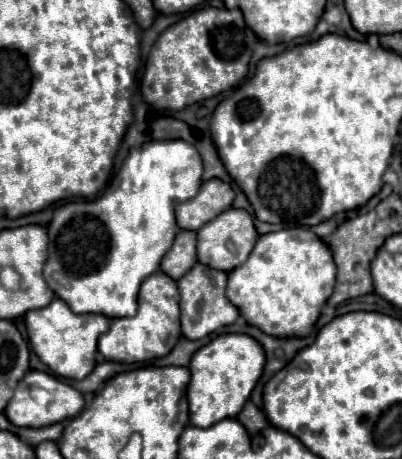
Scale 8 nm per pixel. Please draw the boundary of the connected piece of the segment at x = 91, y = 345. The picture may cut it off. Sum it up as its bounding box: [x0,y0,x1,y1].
[26,297,110,379]

